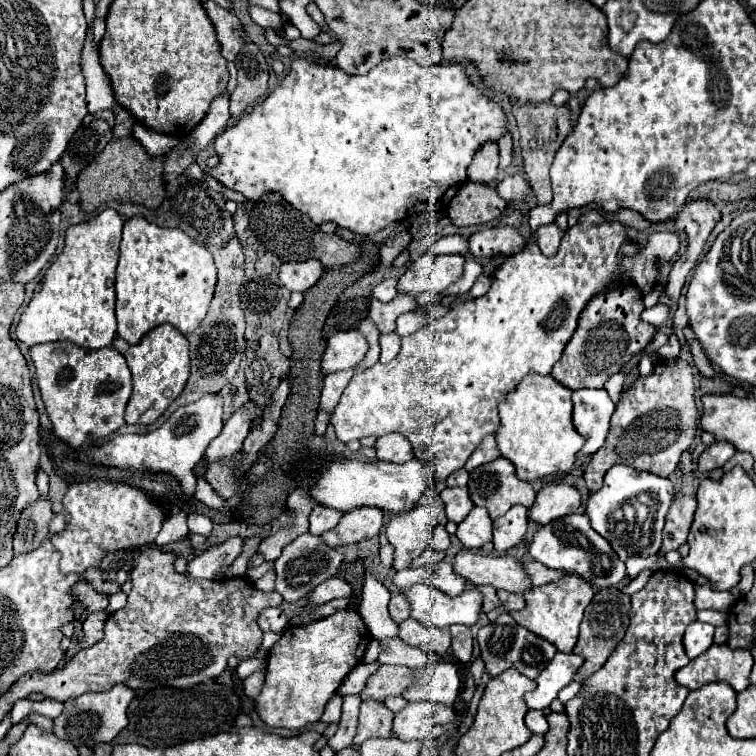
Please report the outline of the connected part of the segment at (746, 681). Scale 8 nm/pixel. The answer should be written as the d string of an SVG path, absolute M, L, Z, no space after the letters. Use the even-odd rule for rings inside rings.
M714 644L710 650L680 668L676 672L676 682L688 690L696 690L704 684L726 680L736 692L742 692L750 686L752 664L752 654L746 648L730 650L728 644Z

